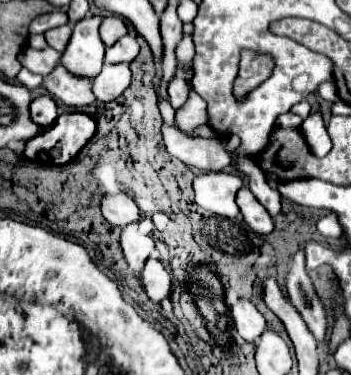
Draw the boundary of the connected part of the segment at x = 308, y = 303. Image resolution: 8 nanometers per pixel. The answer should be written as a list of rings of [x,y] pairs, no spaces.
[[[303,250],[295,252],[285,284],[287,284],[287,292],[289,292],[289,298],[291,298],[291,304],[303,316],[303,320],[307,322],[309,330],[313,332],[313,336],[317,340],[323,340],[325,338],[325,330],[327,330],[325,308],[323,308],[319,296],[315,294],[311,278],[307,276],[305,252]]]

